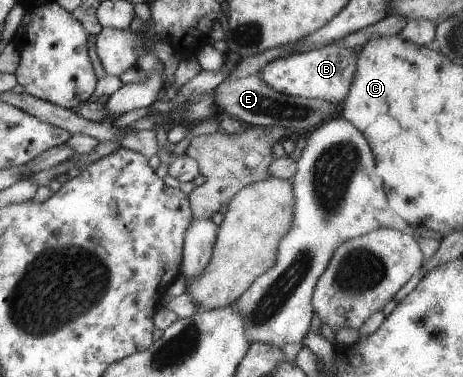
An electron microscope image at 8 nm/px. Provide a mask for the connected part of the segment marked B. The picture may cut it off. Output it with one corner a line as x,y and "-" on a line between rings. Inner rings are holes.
328,44
308,51
292,52
266,62
255,74
278,93
292,97
320,98
335,106
344,99
355,75
357,54
339,45

